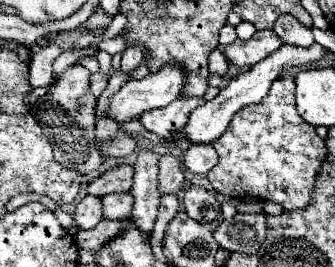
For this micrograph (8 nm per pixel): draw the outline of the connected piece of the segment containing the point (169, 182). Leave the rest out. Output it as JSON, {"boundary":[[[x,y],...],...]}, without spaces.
{"boundary":[[[171,153],[163,155],[161,163],[159,163],[159,187],[161,187],[161,195],[165,191],[177,191],[179,193],[183,189],[183,181],[185,181],[183,161],[177,159]]]}

